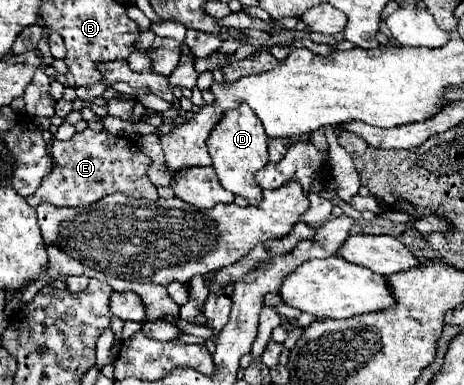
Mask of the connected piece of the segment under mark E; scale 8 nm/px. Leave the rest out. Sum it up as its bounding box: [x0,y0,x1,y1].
[26,128,158,208]

